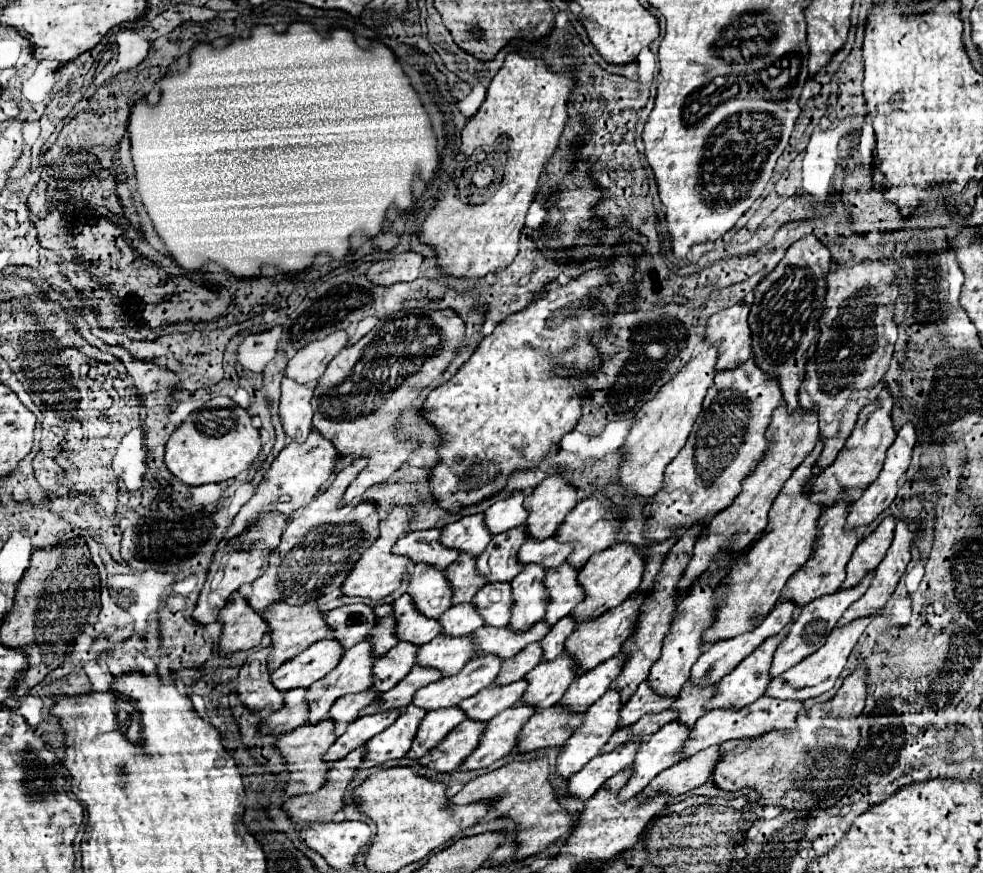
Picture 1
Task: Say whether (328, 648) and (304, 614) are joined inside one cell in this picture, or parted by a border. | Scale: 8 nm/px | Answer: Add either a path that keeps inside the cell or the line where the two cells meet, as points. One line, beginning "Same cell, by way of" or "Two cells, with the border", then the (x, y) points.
Two cells, with the border (270, 672), (276, 671), (285, 661), (292, 659), (295, 655), (299, 655), (299, 653), (308, 649), (317, 641), (331, 637)

